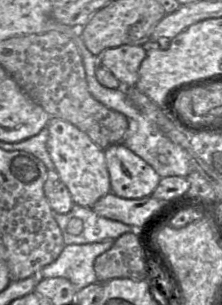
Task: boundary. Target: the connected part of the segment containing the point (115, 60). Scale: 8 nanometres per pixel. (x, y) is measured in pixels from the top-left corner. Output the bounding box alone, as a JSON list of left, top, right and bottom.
[99,45,146,88]

